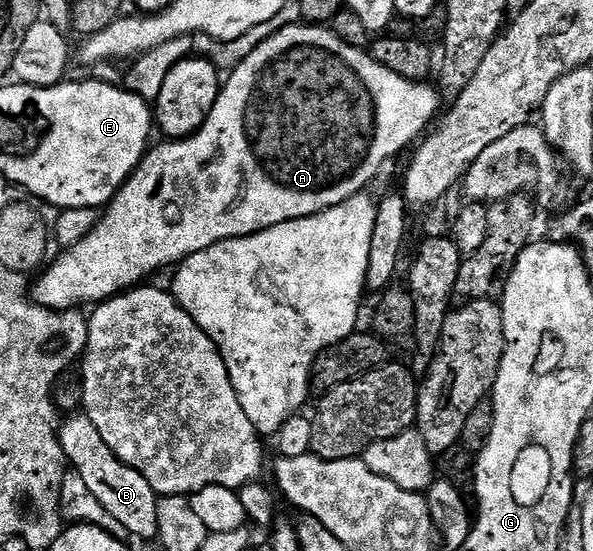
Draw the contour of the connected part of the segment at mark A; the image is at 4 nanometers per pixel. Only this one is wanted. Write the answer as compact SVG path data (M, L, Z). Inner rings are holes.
M296 24L277 30L271 38L266 39L255 51L245 56L243 62L226 75L219 98L213 104L205 124L197 133L190 134L187 138L164 141L164 146L159 146L156 150L155 147L148 149L140 160L139 167L127 179L127 183L107 203L93 232L89 232L89 236L85 236L85 240L81 240L77 245L66 247L59 252L63 254L57 255L55 263L51 267L48 265L38 275L40 278L35 282L34 305L44 306L46 310L62 312L105 302L117 294L138 287L144 280L150 279L147 277L154 270L163 270L171 265L174 267L184 258L189 258L213 244L230 238L244 238L273 228L277 224L285 224L289 220L320 214L323 210L349 200L355 194L364 193L368 189L367 185L378 176L379 169L390 158L397 157L411 141L414 143L436 121L435 113L439 110L439 98L435 95L434 88L427 85L431 84L426 81L411 82L408 78L402 78L397 72L389 72L389 68L385 68L376 58L371 57L366 49L358 50L345 44L326 25Z

